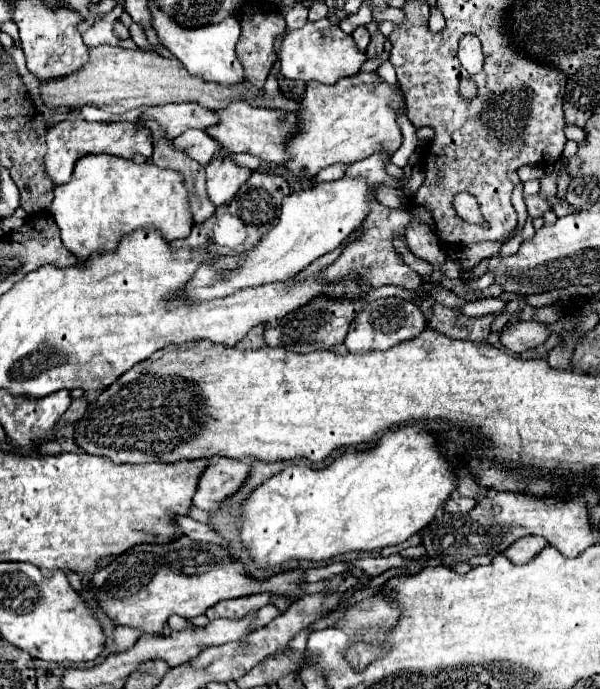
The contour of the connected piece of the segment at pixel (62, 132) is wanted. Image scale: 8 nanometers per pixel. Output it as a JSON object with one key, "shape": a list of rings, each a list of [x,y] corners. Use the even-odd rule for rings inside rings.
{"shape":[[[81,114],[70,115],[70,119],[52,125],[46,131],[46,155],[44,171],[54,185],[64,185],[70,181],[74,165],[84,155],[108,153],[116,157],[132,159],[134,155],[152,155],[152,135],[148,127],[134,127],[132,123],[88,123]]]}

